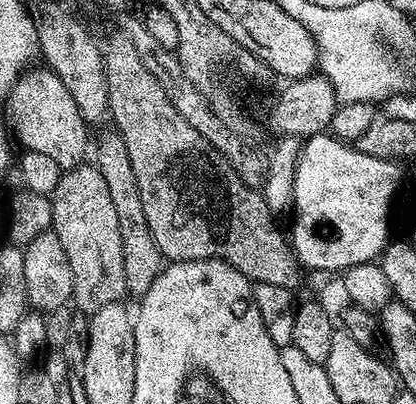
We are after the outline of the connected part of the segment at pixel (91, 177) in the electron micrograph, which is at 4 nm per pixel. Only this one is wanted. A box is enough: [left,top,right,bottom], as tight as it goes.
[49,164,128,312]

